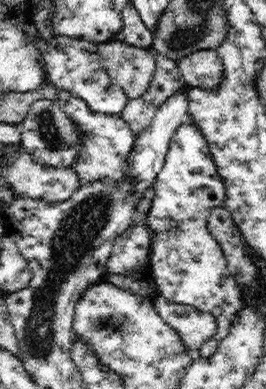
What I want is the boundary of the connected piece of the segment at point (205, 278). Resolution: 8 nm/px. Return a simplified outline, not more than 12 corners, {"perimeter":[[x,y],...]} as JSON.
{"perimeter":[[191,114],[157,176],[153,223],[183,225],[153,253],[172,305],[209,313],[207,359],[246,303],[218,242],[212,205],[226,178]]}

